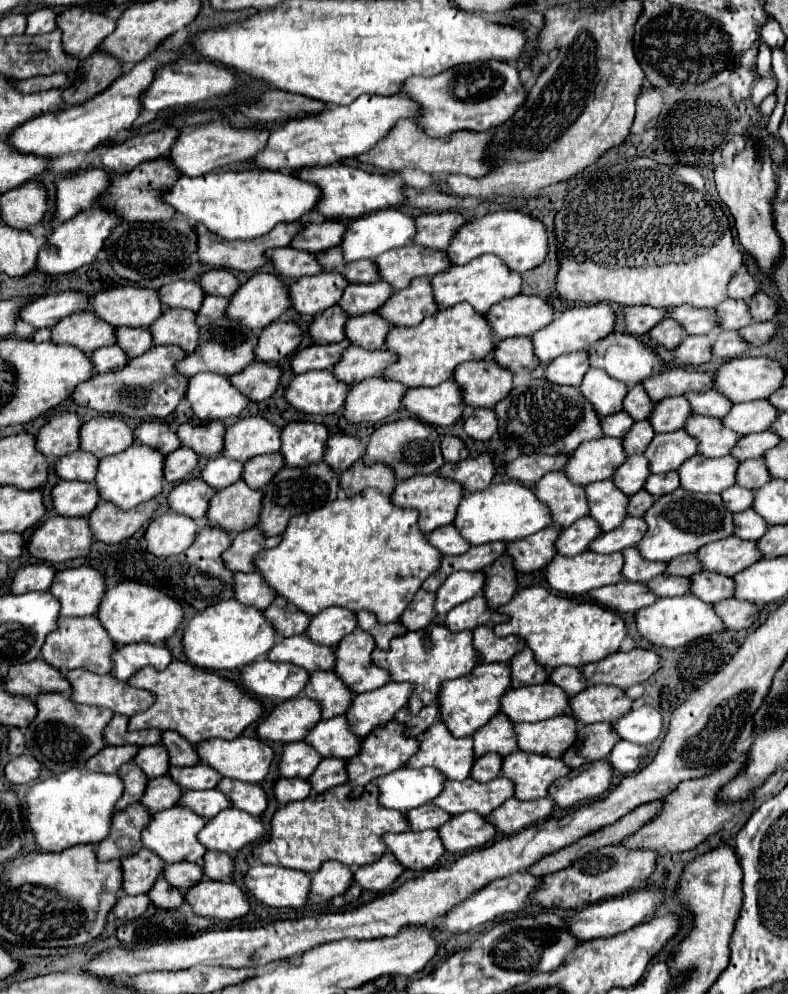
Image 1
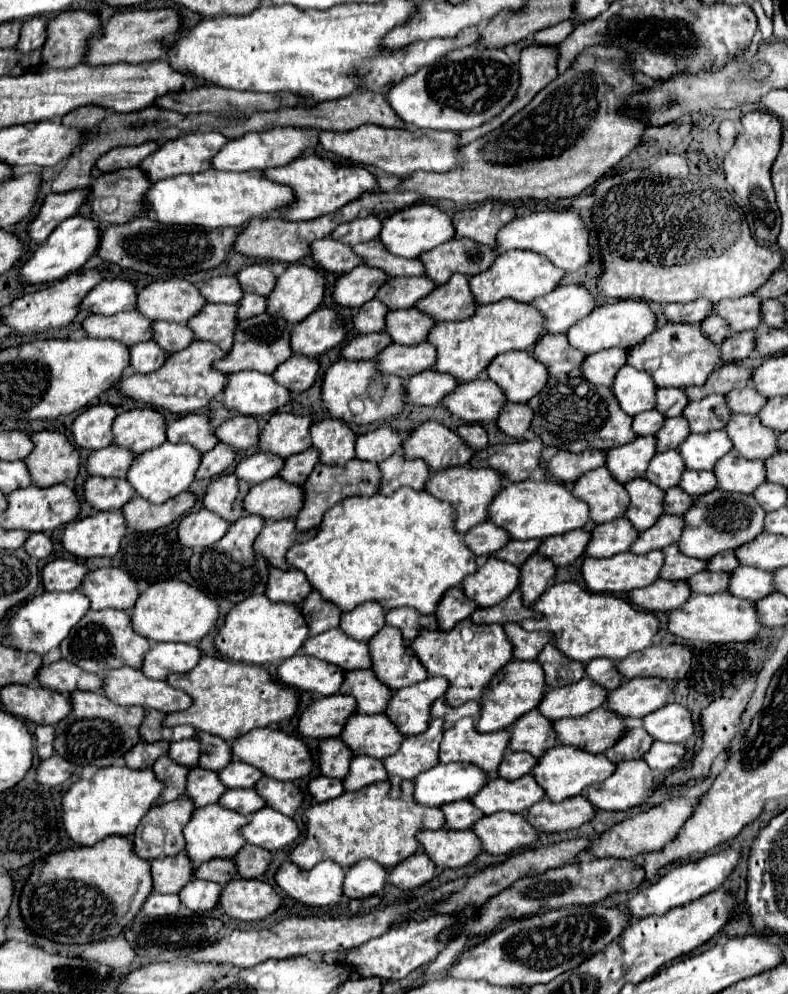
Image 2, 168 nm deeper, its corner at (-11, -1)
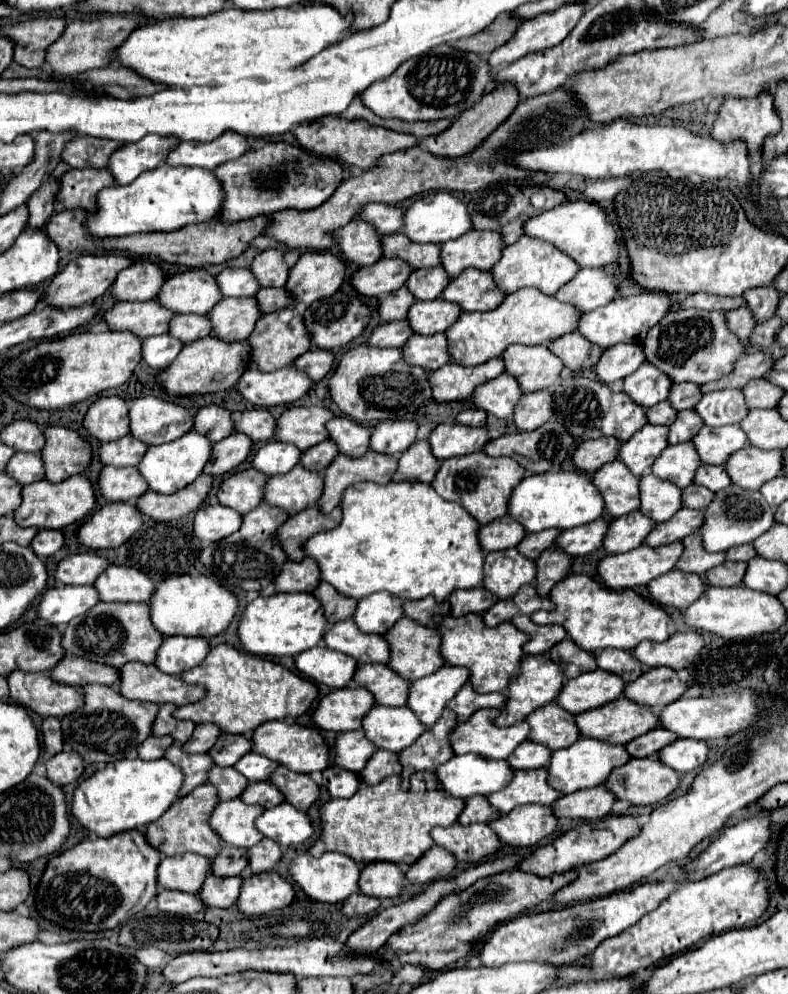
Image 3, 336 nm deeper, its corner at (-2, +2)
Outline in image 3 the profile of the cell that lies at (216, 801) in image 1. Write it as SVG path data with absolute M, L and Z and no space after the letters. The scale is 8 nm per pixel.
M262 781L262 783L250 783L246 787L246 791L240 795L240 799L244 803L250 803L250 805L262 805L262 807L272 807L272 805L280 805L284 803L284 795L282 791L276 789L274 783L270 781Z

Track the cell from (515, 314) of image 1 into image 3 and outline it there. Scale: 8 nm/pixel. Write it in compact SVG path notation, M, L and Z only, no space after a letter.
M586 267L580 269L578 275L556 293L556 299L572 303L582 313L588 313L610 303L616 295L618 287L612 273Z

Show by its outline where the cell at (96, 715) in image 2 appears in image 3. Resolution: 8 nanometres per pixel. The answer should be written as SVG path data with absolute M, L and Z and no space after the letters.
M86 685L84 697L86 705L80 711L62 717L66 751L80 753L86 763L110 763L134 755L138 745L150 737L150 729L160 705L126 699L116 689L106 685Z

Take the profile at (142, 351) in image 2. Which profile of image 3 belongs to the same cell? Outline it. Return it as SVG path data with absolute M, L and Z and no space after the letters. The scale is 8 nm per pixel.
M156 335L156 337L146 337L142 341L142 359L150 367L156 369L166 369L172 365L172 361L178 357L182 351L184 343L170 337L170 335Z

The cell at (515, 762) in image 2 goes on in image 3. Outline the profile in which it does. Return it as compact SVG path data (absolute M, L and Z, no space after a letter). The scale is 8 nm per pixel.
M526 741L518 745L518 749L514 749L514 753L508 757L508 763L514 769L540 769L550 765L550 757L552 757L552 749L548 749L546 745Z

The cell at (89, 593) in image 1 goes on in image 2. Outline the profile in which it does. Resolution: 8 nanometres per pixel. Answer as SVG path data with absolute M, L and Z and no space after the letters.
M97 568L87 572L79 590L89 598L91 610L131 610L139 596L137 584L121 568Z

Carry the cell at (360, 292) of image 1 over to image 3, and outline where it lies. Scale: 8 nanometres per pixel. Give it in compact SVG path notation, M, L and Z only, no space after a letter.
M430 267L430 269L414 271L406 287L410 289L410 293L414 293L416 299L438 299L448 283L450 283L450 277L446 269Z

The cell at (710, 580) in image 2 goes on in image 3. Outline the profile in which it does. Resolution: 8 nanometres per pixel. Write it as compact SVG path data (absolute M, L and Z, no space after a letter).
M728 561L728 563L722 563L714 569L710 569L706 573L706 579L710 585L714 587L732 587L732 585L740 585L742 579L744 579L744 573L746 573L746 567L748 563L742 565L742 561Z

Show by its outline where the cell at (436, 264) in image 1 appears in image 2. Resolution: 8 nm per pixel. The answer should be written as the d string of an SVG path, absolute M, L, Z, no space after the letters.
M453 238L447 244L423 252L419 260L425 266L425 276L431 276L431 280L435 280L435 284L439 286L445 284L445 280L449 280L449 276L457 274L459 270L475 270L467 276L475 276L479 274L479 270L485 272L493 264L495 252L479 242Z

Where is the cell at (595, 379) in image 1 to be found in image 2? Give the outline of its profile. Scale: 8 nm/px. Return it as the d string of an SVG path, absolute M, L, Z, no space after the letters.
M631 366L619 368L611 384L611 392L621 410L629 416L651 410L655 406L655 384L647 372L639 372Z

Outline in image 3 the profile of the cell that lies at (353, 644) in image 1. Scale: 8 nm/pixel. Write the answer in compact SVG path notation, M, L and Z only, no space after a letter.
M402 617L386 633L386 639L392 649L392 659L388 665L410 683L434 673L446 663L438 653L438 631L414 619Z

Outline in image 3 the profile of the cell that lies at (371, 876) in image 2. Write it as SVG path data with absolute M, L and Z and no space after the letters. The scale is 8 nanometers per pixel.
M370 863L360 875L360 891L370 897L398 897L404 889L406 875L394 863Z

